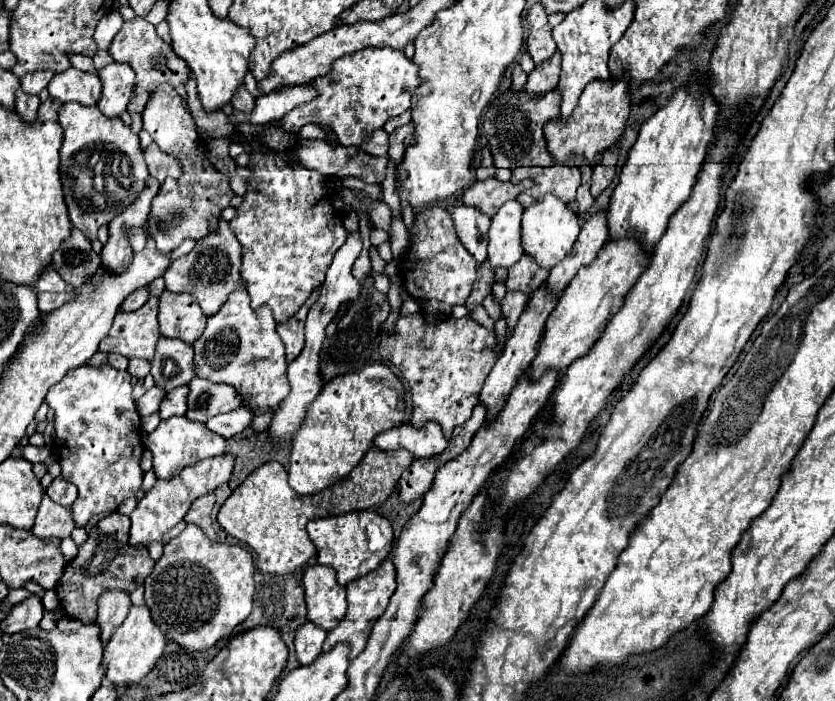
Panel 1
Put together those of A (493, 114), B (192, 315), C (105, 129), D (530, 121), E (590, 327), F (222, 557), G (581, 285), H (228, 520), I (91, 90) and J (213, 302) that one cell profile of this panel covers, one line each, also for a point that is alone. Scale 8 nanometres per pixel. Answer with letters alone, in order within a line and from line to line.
A D
B
C
E G
F
H
I
J

